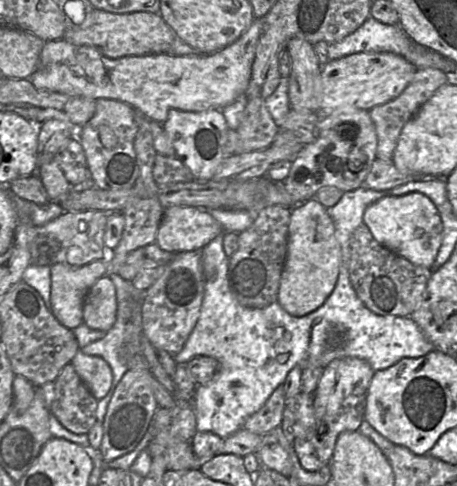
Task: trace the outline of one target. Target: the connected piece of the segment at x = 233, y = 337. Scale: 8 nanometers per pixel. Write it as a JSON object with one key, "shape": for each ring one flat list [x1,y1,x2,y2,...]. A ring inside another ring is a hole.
{"shape":[[410,183,410,184,406,184,406,186,403,188,399,187,399,189,395,189,392,191,385,191,385,192,383,192,383,190,378,191,378,190,368,189,363,186,360,186,359,188,355,190,345,191,342,197,340,198,340,200,334,206,326,208,330,217,333,220,334,227,335,227,335,236,341,248,342,256,341,256,341,263,340,263,340,268,339,268,339,275,338,275,336,285,332,293,326,299,326,301,318,309,316,309,315,311,305,316,297,317,297,316,290,315,281,307,278,301,275,301,272,304,264,308,249,308,242,305,237,300,237,298,232,293,230,289,230,285,229,285,228,269,229,269,230,257,228,257,224,252,224,247,223,247,224,234,218,235,207,246,205,246,201,250,202,251,202,264,203,264,204,275,206,278,206,283,205,283,204,297,203,297,200,315,183,349,180,351,180,353,174,356,175,362,177,364,188,363,190,360,197,358,199,356,210,356,218,360,219,365,220,365,219,370,217,374,214,376,214,378,205,385,197,385,197,388,195,390,195,394,192,401,192,406,194,407,195,414,196,414,197,432,201,432,201,431,212,432,224,439,234,434,235,432,239,431,240,429,242,429,243,424,246,421,246,419,250,415,257,412,266,403,266,401,269,399,271,394,276,390,278,386,284,384,289,371,295,366,301,366,302,371,303,371,303,367,325,368,334,359,344,358,344,357,355,357,355,358,360,358,360,359,365,360,366,362,369,363,369,365,372,367,374,371,378,371,378,370,386,369,394,365,402,358,418,358,418,357,424,356,435,348,435,345,431,343,425,337,421,329,418,327,418,325,414,322,414,320,410,316,378,315,378,314,373,313,371,310,369,310,364,305,364,303,359,299,355,289,353,288,350,281,349,269,348,269,349,261,350,261,350,246,349,246,350,238,354,230,363,223,363,215,366,208,373,202,383,197,400,196,400,195,411,193,411,192,419,192,419,191,414,190,414,189,417,189,415,188,416,186,421,186,421,185,417,183]]}

